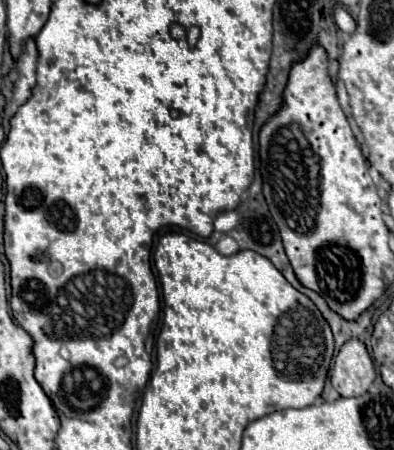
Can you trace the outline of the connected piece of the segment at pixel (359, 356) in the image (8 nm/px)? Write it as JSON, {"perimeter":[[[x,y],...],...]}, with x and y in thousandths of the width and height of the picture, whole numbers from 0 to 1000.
{"perimeter":[[[888,753],[888,762],[873,762],[838,833],[843,860],[868,882],[904,882],[934,869],[934,860],[949,851],[949,838],[954,820],[929,780],[929,767],[909,753]]]}

